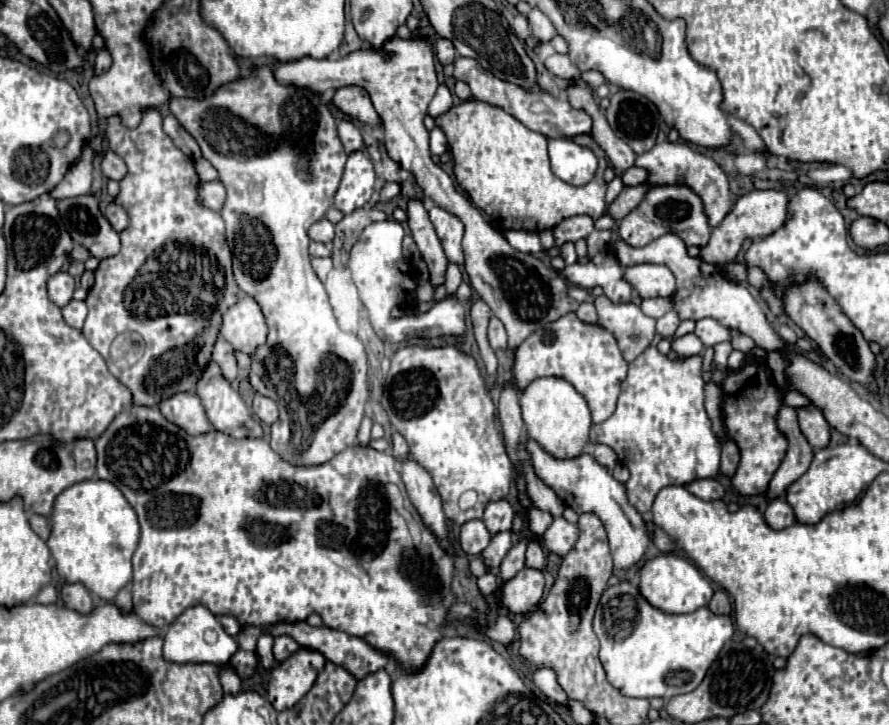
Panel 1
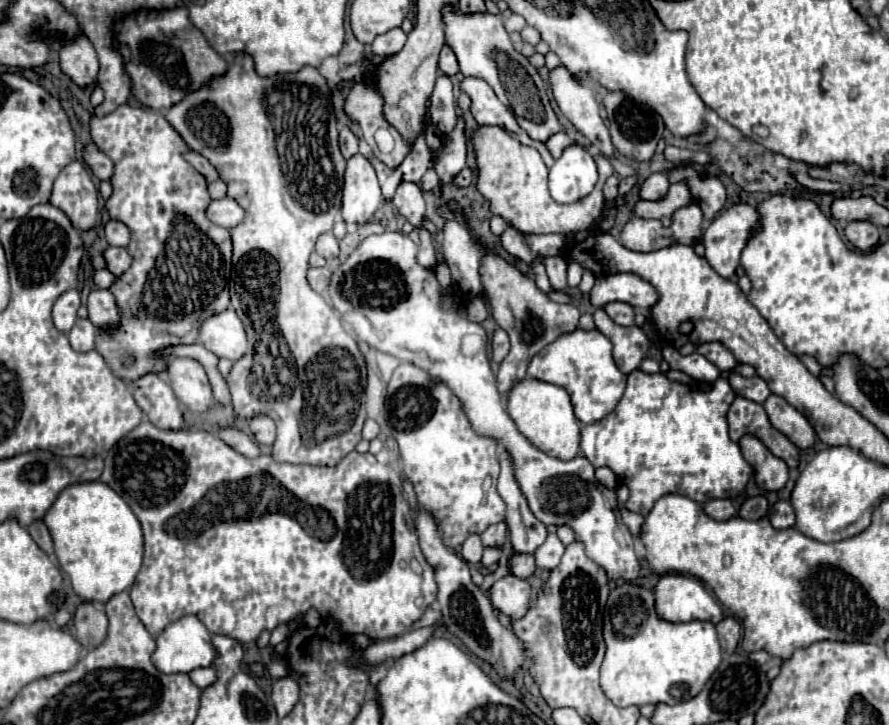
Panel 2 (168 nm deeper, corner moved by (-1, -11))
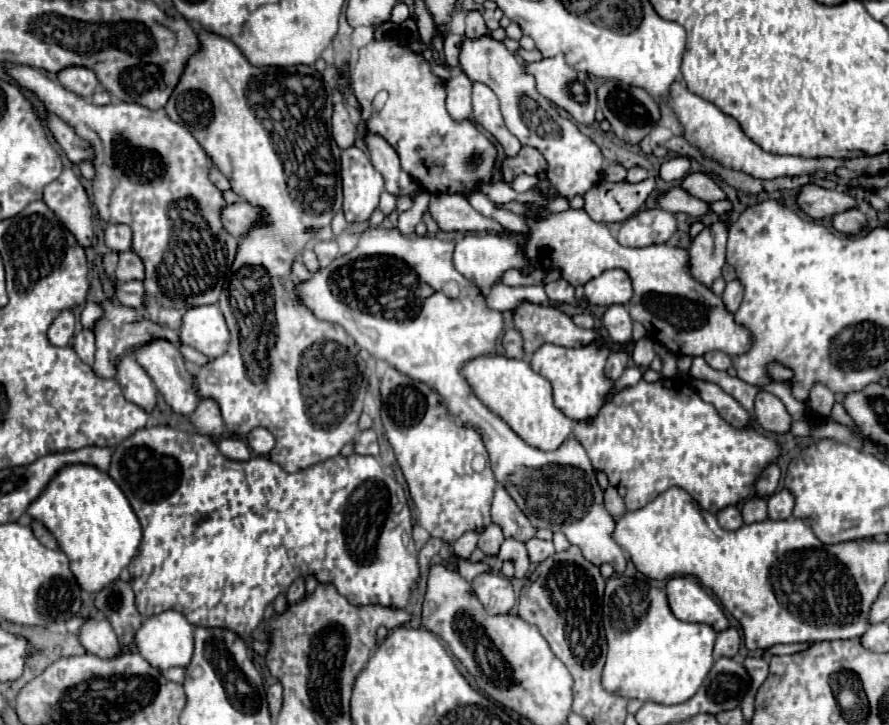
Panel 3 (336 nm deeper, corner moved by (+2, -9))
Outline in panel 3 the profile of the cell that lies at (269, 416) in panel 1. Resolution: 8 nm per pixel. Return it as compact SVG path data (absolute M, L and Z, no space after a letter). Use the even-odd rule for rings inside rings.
M253 428L247 434L247 442L255 454L263 454L263 456L267 456L275 446L275 438L267 428Z

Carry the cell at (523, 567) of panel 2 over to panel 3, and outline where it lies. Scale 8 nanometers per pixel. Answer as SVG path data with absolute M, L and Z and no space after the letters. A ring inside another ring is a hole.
M507 538L499 550L501 560L509 560L515 564L515 578L525 578L529 572L529 554L523 542Z

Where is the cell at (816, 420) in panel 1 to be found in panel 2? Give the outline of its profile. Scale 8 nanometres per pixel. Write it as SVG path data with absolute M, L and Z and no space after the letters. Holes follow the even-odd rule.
M772 394L766 402L764 402L764 410L768 414L770 424L782 432L794 446L798 448L810 448L814 444L814 430L808 424L808 420L796 410L792 408L784 398Z

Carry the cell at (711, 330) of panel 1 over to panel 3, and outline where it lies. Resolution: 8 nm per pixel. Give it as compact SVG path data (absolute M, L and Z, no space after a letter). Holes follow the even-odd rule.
M715 350L715 352L707 352L703 358L705 358L707 364L713 366L715 370L727 370L727 368L731 366L731 358L729 358L727 354L719 352L719 350Z

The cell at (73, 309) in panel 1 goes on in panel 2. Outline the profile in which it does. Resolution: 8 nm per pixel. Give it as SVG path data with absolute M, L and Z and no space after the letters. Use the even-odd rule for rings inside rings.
M78 318L74 328L68 334L68 340L70 340L70 346L76 352L90 352L90 350L94 350L94 344L96 344L96 328L94 328L94 324L88 318L86 320Z

